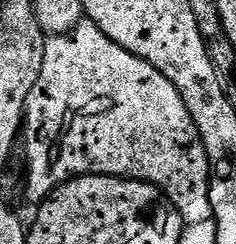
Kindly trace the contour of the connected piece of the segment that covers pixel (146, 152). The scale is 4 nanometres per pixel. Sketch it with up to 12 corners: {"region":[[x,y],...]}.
{"region":[[93,22],[45,41],[23,141],[43,203],[88,174],[213,220],[180,89]]}

